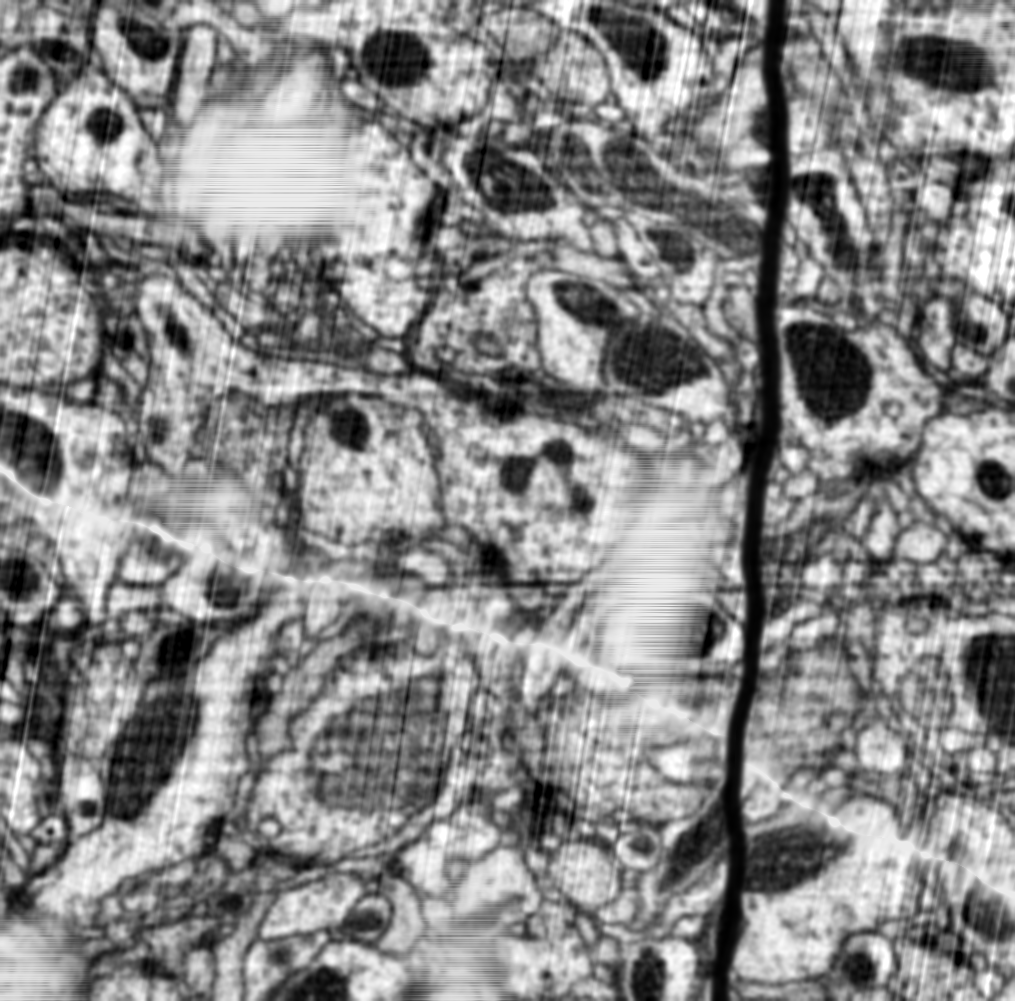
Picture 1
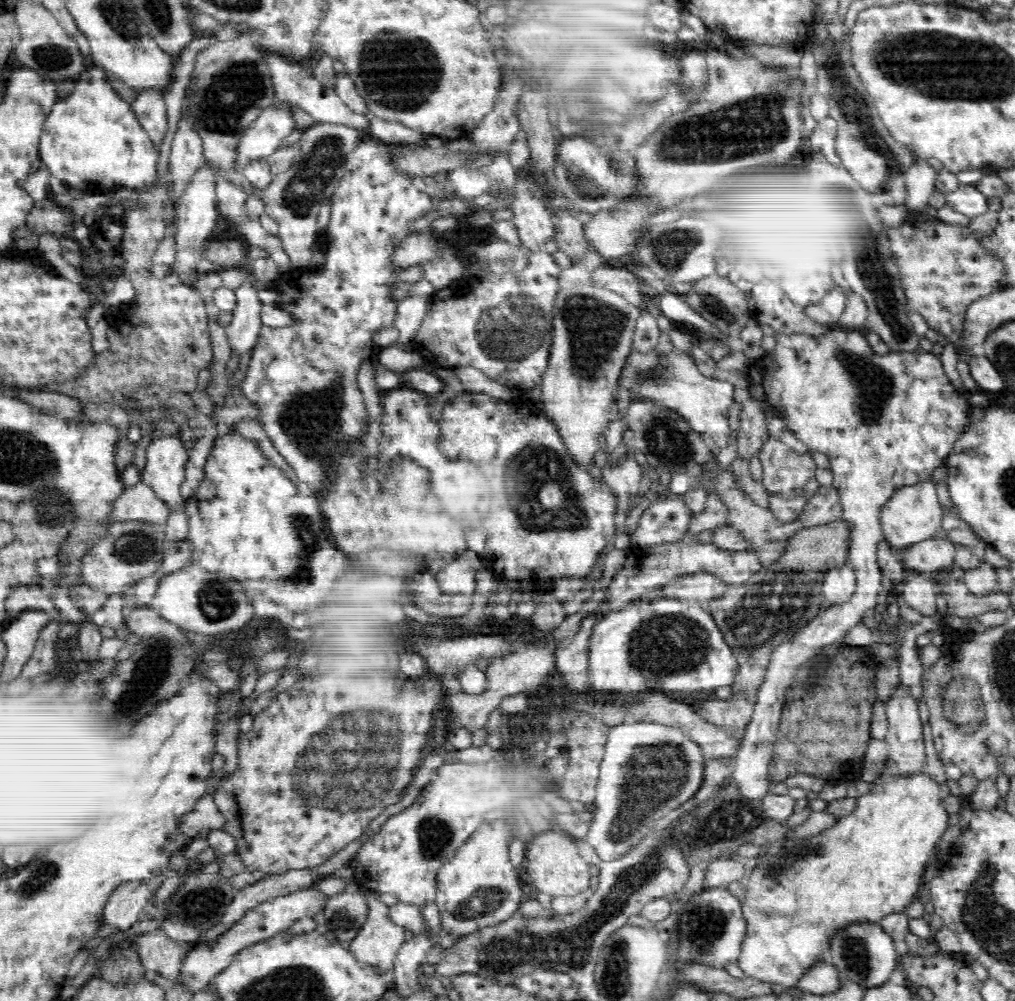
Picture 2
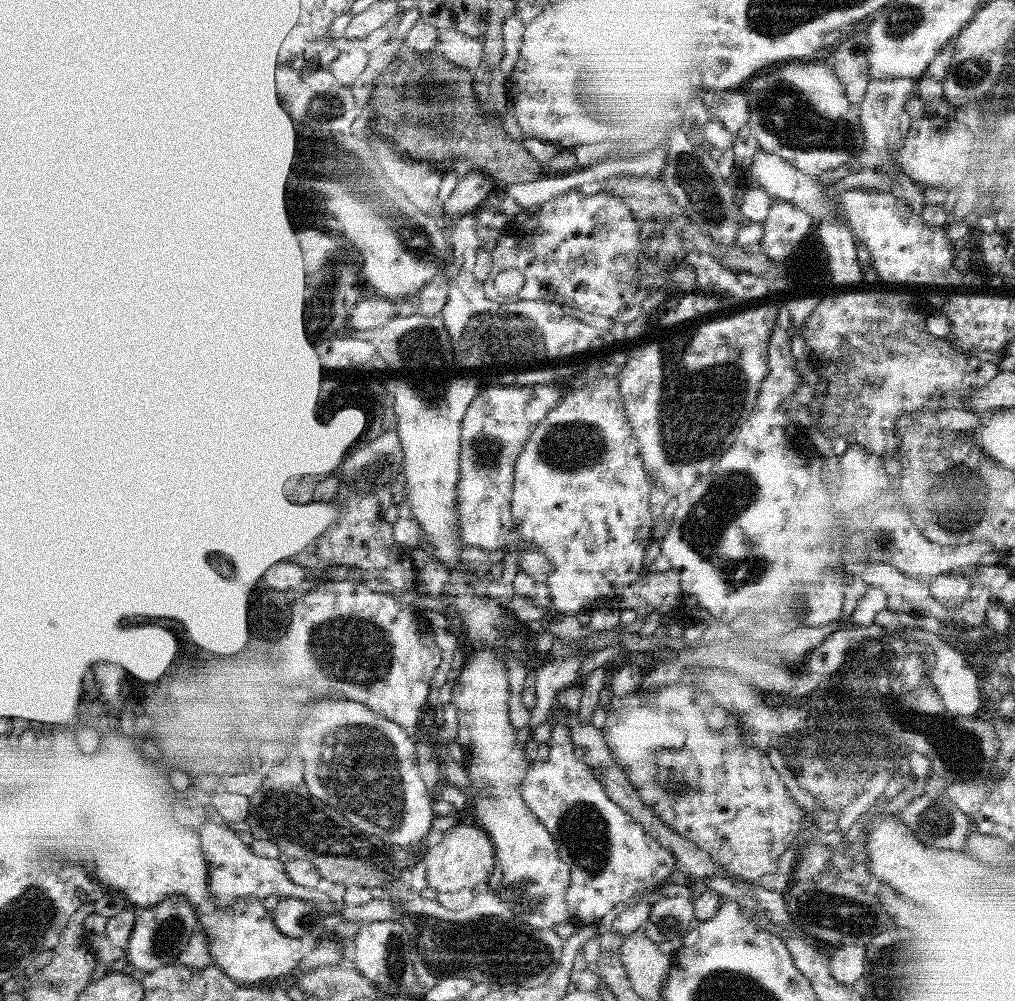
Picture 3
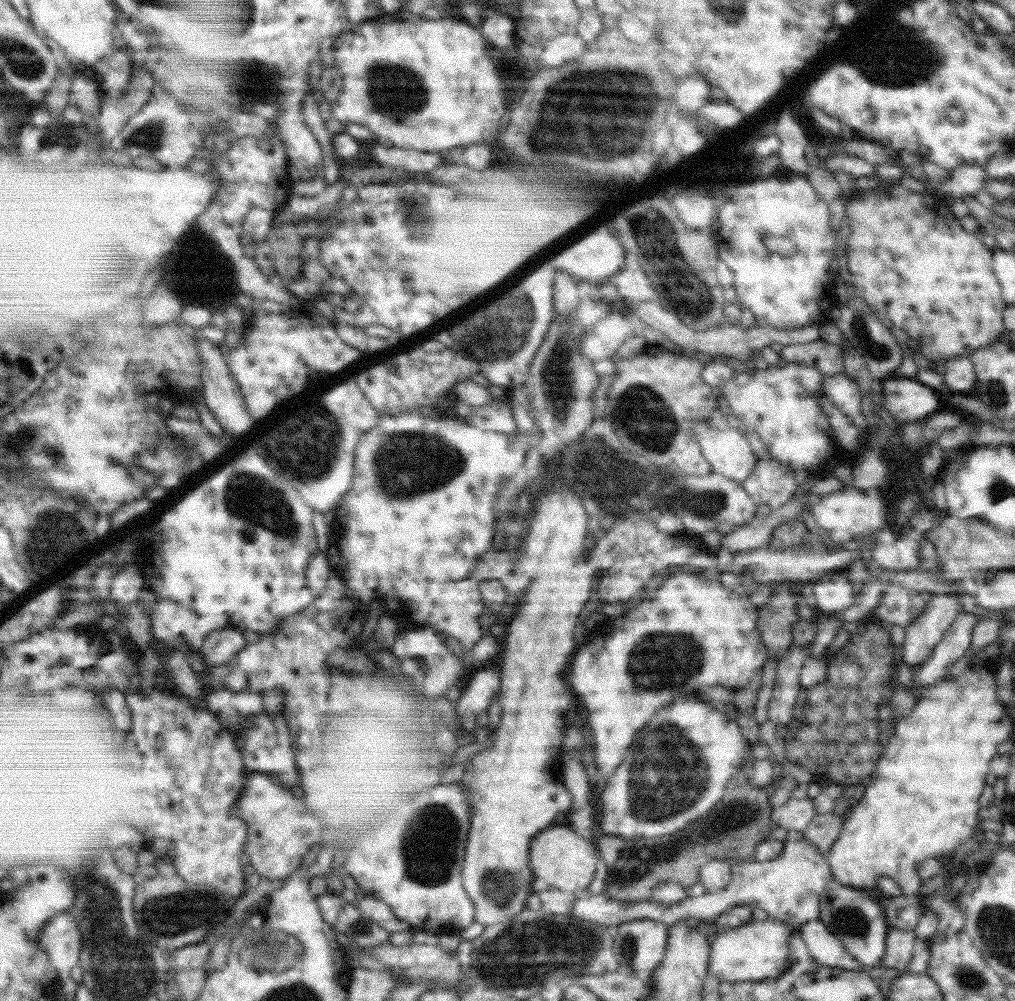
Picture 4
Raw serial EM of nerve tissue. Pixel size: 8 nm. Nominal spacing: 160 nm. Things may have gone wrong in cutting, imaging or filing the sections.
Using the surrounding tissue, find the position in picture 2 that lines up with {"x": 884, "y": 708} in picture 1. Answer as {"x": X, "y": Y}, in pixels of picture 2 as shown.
{"x": 910, "y": 713}

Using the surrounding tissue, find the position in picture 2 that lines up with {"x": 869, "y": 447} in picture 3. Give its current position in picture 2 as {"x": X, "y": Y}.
{"x": 143, "y": 463}

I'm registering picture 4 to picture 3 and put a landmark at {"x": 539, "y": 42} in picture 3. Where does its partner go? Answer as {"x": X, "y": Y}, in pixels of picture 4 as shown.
{"x": 470, "y": 47}

